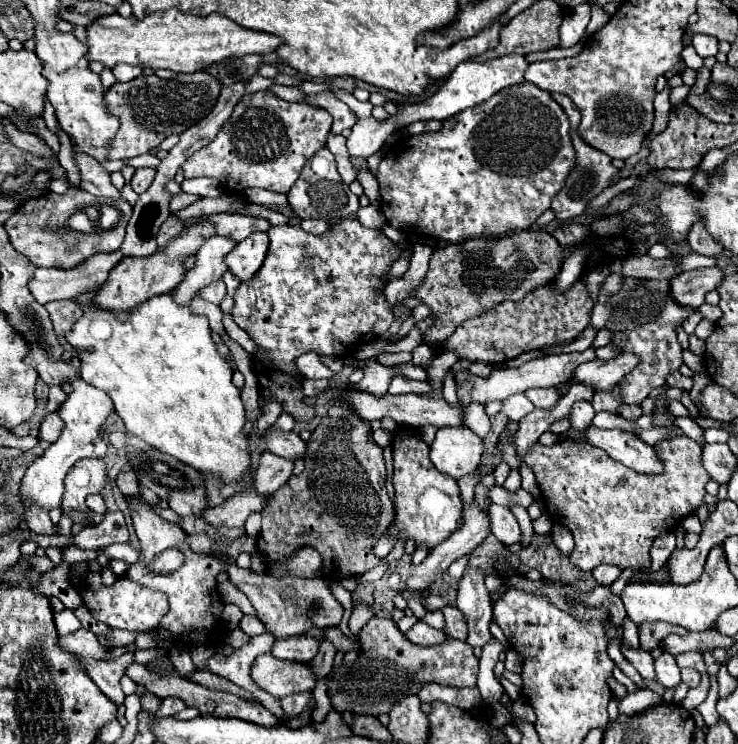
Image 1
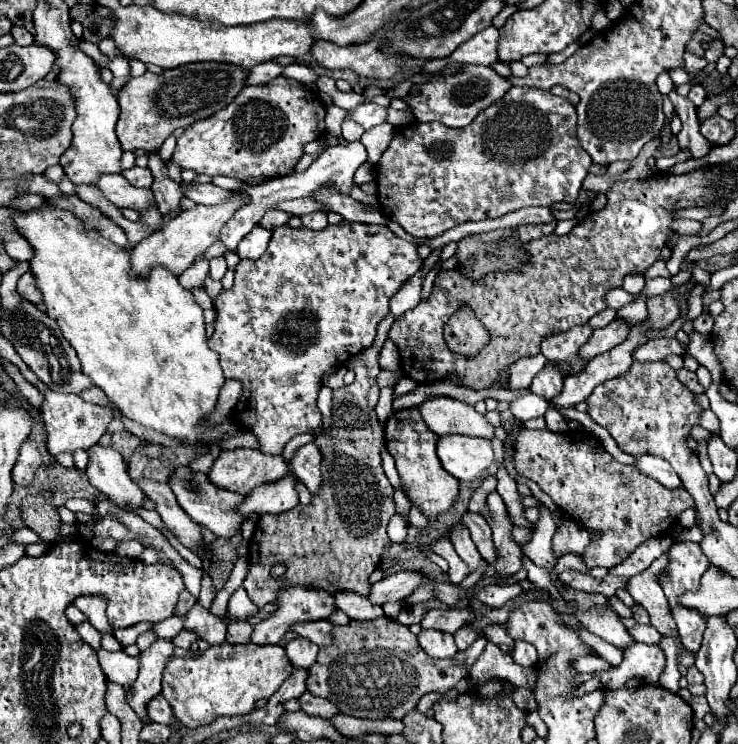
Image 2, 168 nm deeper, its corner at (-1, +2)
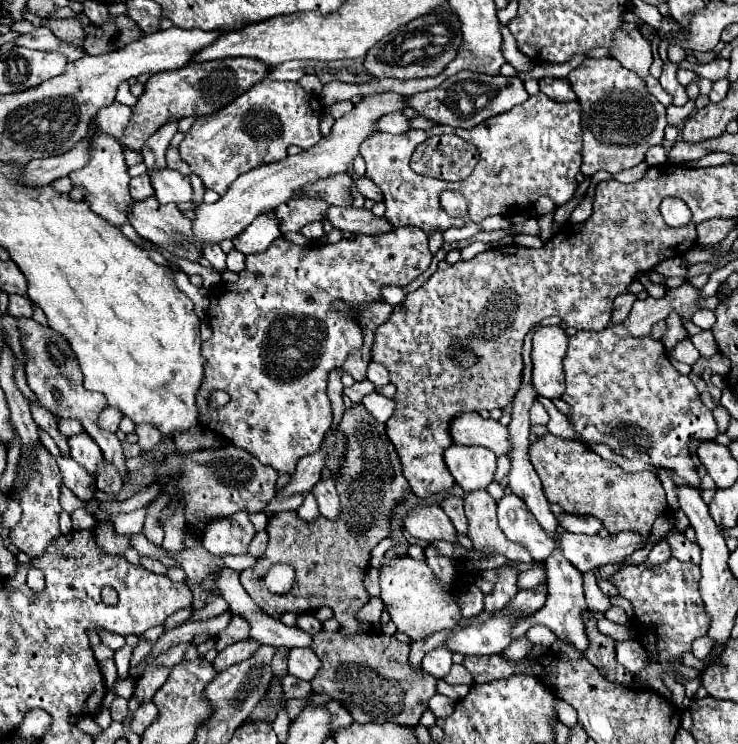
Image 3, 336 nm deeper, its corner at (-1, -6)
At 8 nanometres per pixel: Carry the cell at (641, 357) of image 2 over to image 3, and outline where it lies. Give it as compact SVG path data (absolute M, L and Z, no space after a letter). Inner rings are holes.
M689 339L677 343L677 347L673 351L667 351L667 355L669 357L675 357L677 361L683 361L687 365L693 365L699 359L699 351L695 349L695 345Z

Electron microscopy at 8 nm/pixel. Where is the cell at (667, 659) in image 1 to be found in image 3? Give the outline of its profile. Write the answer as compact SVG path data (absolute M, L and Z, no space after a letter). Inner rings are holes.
M615 641L615 659L633 675L647 667L647 651L639 641Z

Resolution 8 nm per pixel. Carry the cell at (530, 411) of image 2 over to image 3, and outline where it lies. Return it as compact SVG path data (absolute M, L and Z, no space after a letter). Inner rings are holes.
M535 401L535 405L531 407L531 425L547 425L547 421L549 421L547 409L539 401Z

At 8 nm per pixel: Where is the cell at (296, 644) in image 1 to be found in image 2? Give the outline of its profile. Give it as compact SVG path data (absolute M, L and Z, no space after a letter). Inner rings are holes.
M295 637L285 645L285 651L287 651L287 657L293 663L293 667L309 669L317 661L319 647L303 637Z

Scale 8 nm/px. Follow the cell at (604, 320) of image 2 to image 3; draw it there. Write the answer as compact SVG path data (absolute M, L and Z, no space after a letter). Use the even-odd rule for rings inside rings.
M621 293L619 297L615 297L615 309L613 309L611 323L623 323L635 301L637 297L633 293Z

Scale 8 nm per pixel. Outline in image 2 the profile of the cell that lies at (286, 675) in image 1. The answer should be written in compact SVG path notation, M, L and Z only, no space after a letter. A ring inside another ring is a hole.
M213 645L197 659L171 659L163 675L163 697L171 703L175 717L185 727L199 727L219 715L245 715L255 701L269 699L291 675L293 665L281 645Z

